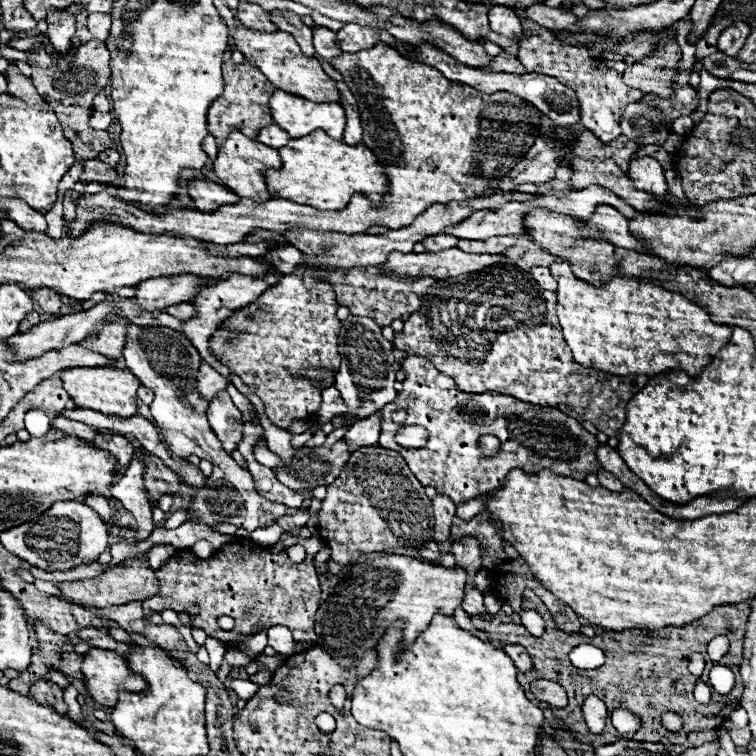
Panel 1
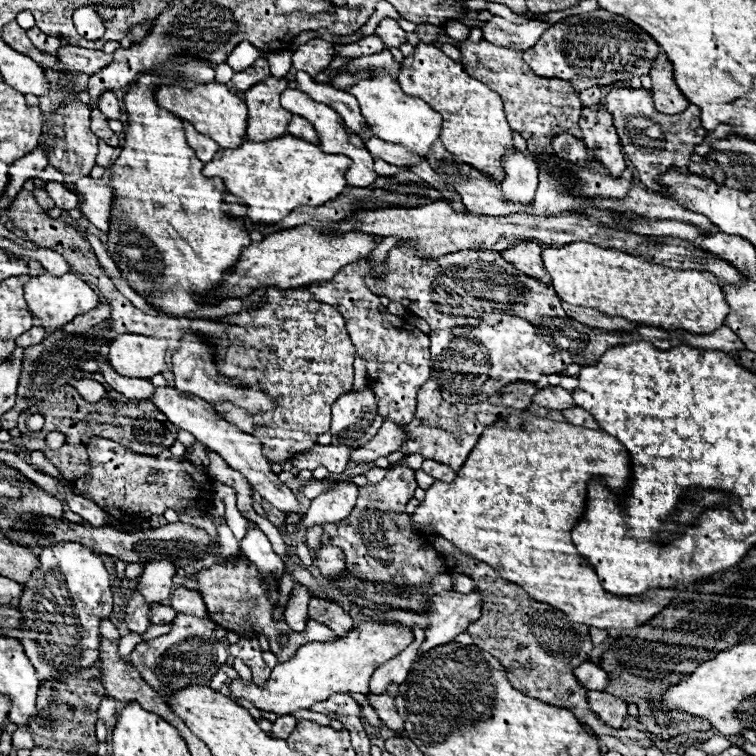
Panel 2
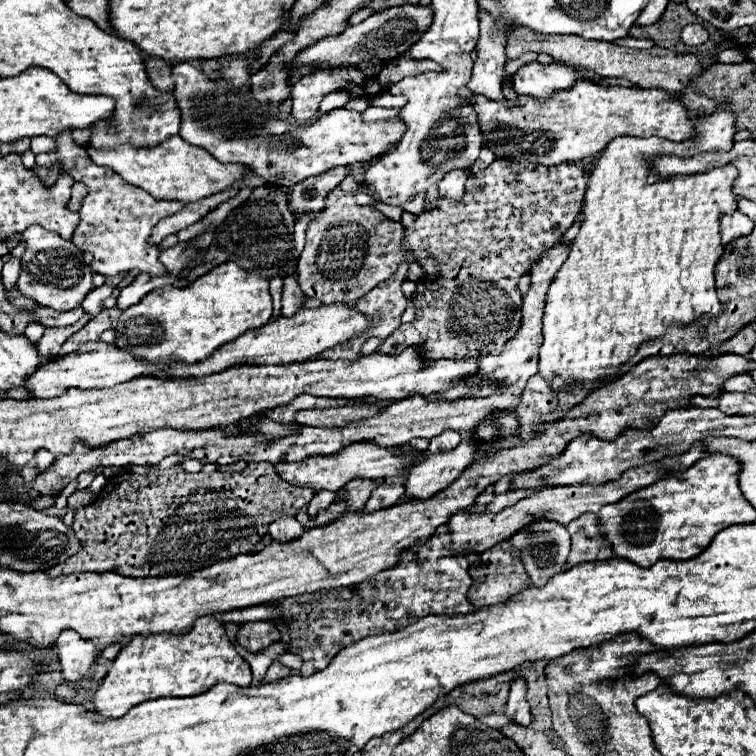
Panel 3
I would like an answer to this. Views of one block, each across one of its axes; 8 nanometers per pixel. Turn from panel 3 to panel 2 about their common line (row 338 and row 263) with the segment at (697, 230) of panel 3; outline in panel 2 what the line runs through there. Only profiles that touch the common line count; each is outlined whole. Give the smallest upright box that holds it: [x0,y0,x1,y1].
[542,242,728,334]

